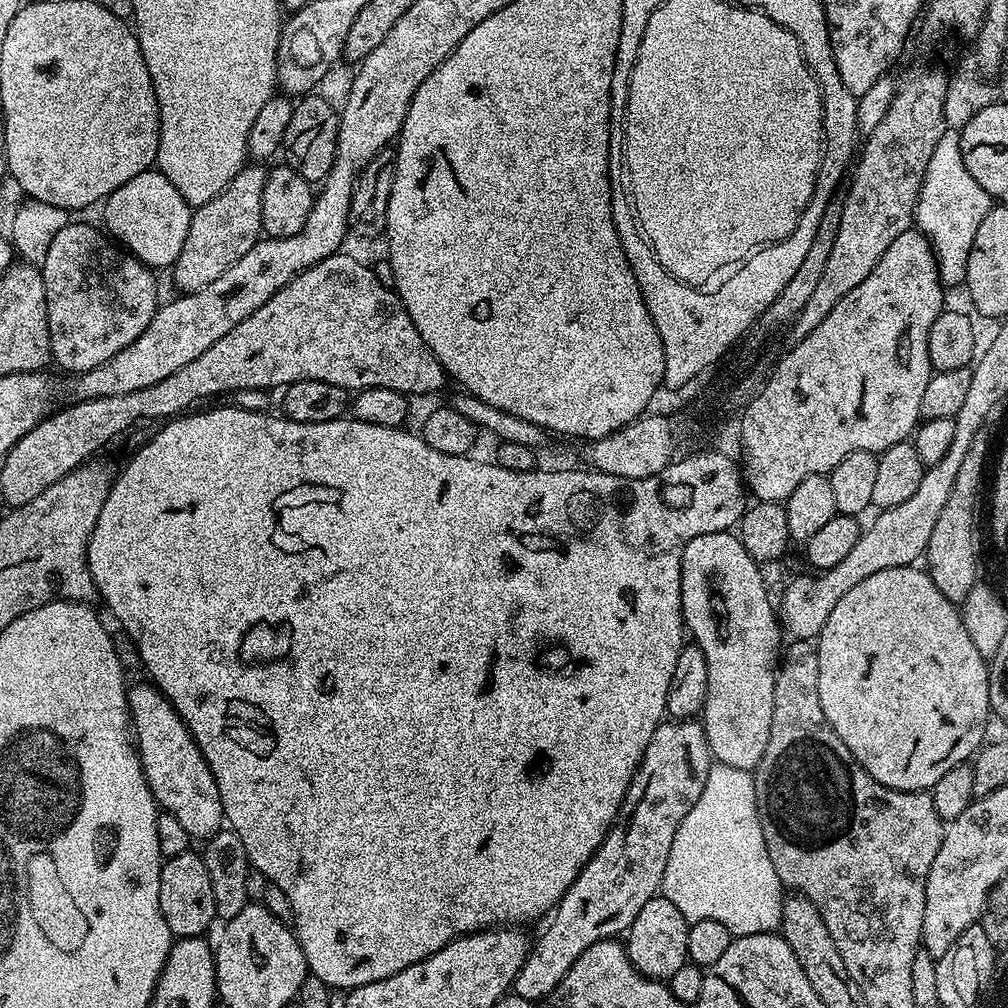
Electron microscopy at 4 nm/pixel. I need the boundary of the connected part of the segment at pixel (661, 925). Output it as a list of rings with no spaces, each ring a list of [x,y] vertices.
[[[663,894],[650,898],[650,902],[638,910],[638,918],[634,918],[626,933],[626,947],[632,965],[649,980],[666,982],[682,965],[689,963],[686,946],[689,923],[682,910]]]

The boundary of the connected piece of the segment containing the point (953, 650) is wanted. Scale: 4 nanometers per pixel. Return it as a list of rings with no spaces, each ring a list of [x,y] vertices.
[[[909,566],[894,570],[878,570],[878,574],[870,574],[870,578],[858,582],[830,610],[830,618],[826,618],[826,626],[822,626],[820,635],[815,641],[818,654],[818,698],[822,702],[822,714],[826,714],[826,722],[834,726],[834,734],[846,742],[850,754],[868,771],[870,778],[882,782],[882,786],[890,786],[903,792],[927,792],[935,786],[938,778],[946,774],[946,770],[954,770],[954,766],[971,761],[985,743],[984,731],[988,728],[990,694],[988,693],[989,661],[978,654],[970,634],[966,634],[966,626],[961,609],[950,603],[946,594],[938,590],[931,575],[923,567]]]

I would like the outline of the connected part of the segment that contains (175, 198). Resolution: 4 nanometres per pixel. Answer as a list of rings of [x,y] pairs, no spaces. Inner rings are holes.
[[[149,170],[130,178],[126,186],[118,186],[118,190],[114,190],[114,194],[110,194],[107,200],[103,201],[103,208],[103,227],[107,235],[119,241],[127,251],[149,268],[171,269],[178,254],[182,254],[186,234],[190,234],[194,210],[188,205],[186,198],[178,194],[174,182],[170,182],[166,174],[158,170]]]

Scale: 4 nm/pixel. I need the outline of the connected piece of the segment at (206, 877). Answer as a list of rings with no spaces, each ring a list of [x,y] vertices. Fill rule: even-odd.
[[[189,850],[178,854],[177,856],[167,857],[160,865],[160,885],[158,886],[158,902],[162,906],[162,918],[166,918],[166,926],[170,926],[173,937],[183,938],[185,936],[199,936],[205,935],[204,931],[211,926],[212,923],[217,923],[218,917],[216,915],[216,907],[214,906],[214,886],[210,886],[210,870],[206,870],[206,862],[203,855],[199,851]]]

